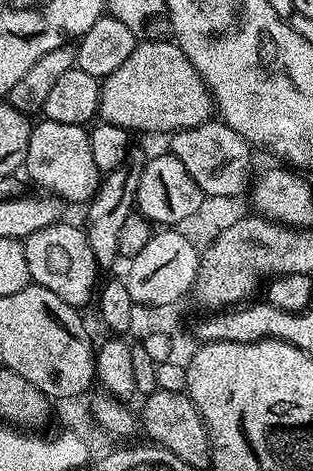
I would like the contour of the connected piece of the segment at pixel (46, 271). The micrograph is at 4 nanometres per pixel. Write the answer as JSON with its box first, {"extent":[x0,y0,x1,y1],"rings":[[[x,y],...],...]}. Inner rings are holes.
{"extent":[22,223,101,307],"rings":[[[56,223],[49,227],[41,227],[41,231],[33,231],[33,235],[22,238],[25,247],[25,263],[29,263],[29,275],[34,284],[53,291],[53,295],[57,295],[65,303],[76,307],[84,307],[83,305],[89,304],[90,301],[92,304],[93,298],[96,296],[97,283],[95,285],[95,280],[101,276],[101,270],[95,261],[93,247],[89,247],[86,232],[80,226],[78,229],[75,225],[67,224]]]}

